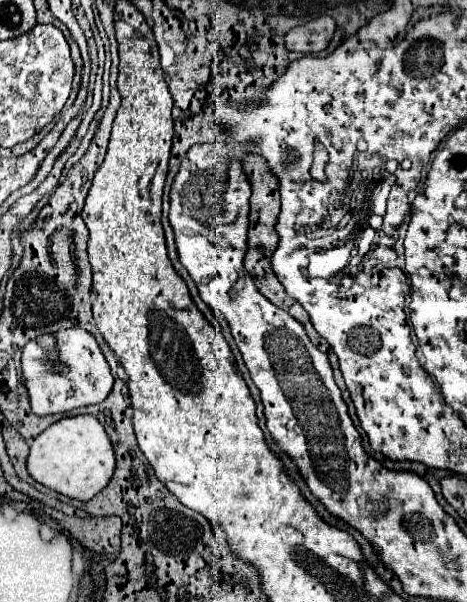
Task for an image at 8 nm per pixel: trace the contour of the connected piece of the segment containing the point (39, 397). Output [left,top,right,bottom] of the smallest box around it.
[23,327,113,415]

